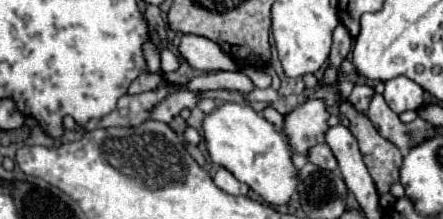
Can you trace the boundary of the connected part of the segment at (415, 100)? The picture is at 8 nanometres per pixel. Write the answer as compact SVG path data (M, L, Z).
M398 76L386 82L384 100L396 114L402 114L406 110L418 110L424 102L422 94L424 90L416 82L406 76Z

